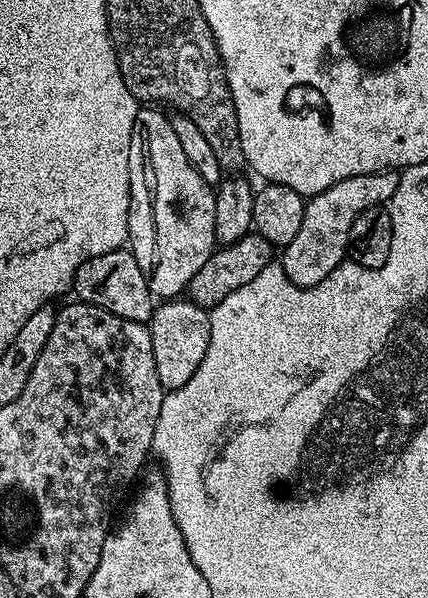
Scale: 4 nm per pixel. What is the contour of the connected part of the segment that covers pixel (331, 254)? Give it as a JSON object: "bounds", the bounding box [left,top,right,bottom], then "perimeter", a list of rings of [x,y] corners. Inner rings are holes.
{"bounds":[280,170,399,288],"perimeter":[[[394,170],[360,174],[356,178],[344,178],[344,182],[336,182],[336,186],[328,186],[328,190],[309,197],[304,222],[296,238],[292,238],[292,242],[280,252],[282,269],[290,281],[301,288],[311,288],[324,282],[336,266],[344,263],[350,246],[352,222],[356,222],[358,215],[366,208],[376,208],[389,202],[392,194],[396,194],[398,178],[399,173]]]}

